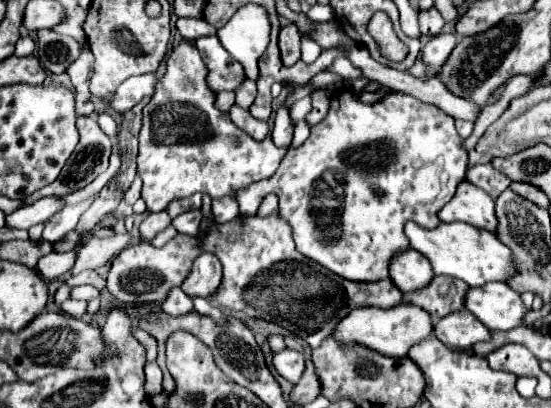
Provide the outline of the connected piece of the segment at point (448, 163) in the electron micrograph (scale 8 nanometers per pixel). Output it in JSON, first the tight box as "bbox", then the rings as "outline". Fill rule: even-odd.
{"bbox":[238,89,468,281],"outline":[[[336,89],[336,91],[330,93],[328,115],[322,119],[322,123],[318,123],[318,125],[314,125],[310,129],[310,137],[306,139],[306,143],[302,147],[298,147],[298,149],[288,149],[288,153],[284,155],[284,159],[282,159],[278,171],[274,173],[274,177],[270,177],[266,181],[260,181],[260,183],[254,183],[248,189],[242,189],[238,193],[238,205],[240,205],[240,213],[242,215],[256,215],[262,197],[268,195],[268,191],[276,193],[278,199],[280,199],[278,213],[292,227],[292,237],[294,237],[296,249],[304,257],[320,263],[322,267],[330,269],[332,273],[336,273],[336,275],[340,275],[344,279],[352,279],[352,281],[380,281],[380,279],[386,279],[390,275],[388,273],[388,265],[390,265],[392,257],[396,257],[396,255],[400,255],[400,253],[410,249],[408,247],[408,237],[404,237],[406,221],[414,221],[414,223],[418,223],[424,229],[434,229],[436,225],[440,225],[438,211],[454,197],[458,181],[464,179],[466,165],[468,165],[468,153],[462,149],[462,139],[456,133],[454,119],[448,117],[446,113],[442,113],[440,109],[436,109],[434,105],[428,105],[424,101],[418,101],[418,99],[414,99],[410,95],[404,95],[404,93],[398,93],[398,91],[388,93],[380,103],[366,105],[366,103],[362,103],[358,99],[358,95],[354,91],[350,91],[350,89]]]}

